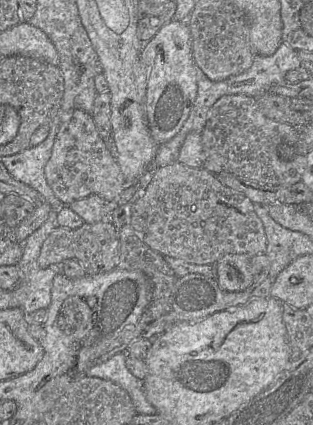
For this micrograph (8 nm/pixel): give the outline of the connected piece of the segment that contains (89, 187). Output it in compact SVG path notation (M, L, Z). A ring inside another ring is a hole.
M80 109L73 110L69 119L61 123L45 176L55 196L67 207L94 194L115 201L127 185L116 156L99 135L92 115Z

